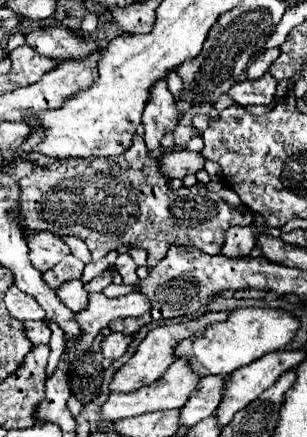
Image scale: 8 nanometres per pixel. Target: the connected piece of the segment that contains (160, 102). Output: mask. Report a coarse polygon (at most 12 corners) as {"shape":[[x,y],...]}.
{"shape":[[167,80],[149,92],[143,110],[145,144],[161,158],[161,138],[179,122]]}

